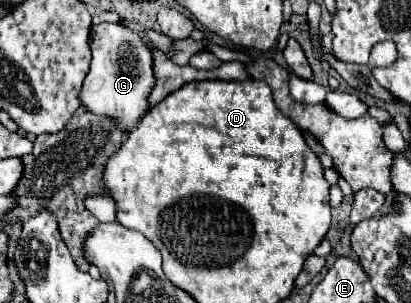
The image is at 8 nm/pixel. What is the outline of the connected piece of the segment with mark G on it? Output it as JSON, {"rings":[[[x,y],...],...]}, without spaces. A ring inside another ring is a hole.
{"rings":[[[101,22],[91,28],[91,68],[79,92],[79,100],[89,114],[111,118],[121,132],[131,132],[149,110],[149,94],[155,86],[153,54],[143,38],[123,22]]]}

